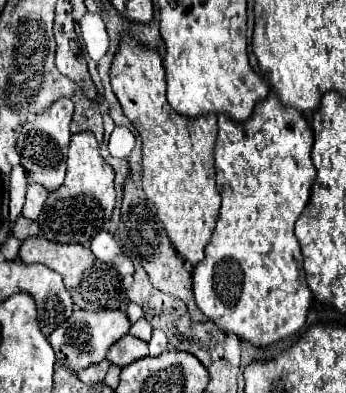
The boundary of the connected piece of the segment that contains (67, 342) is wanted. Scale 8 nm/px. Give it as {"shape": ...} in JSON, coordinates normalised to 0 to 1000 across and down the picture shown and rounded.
{"shape":[[[220,786],[202,802],[202,812],[179,822],[179,832],[168,832],[162,842],[145,847],[139,868],[145,868],[145,878],[150,878],[150,888],[156,888],[162,908],[168,908],[168,919],[197,944],[214,944],[214,954],[220,954],[243,934],[260,934],[260,929],[277,929],[277,924],[301,919],[312,888],[341,863],[353,863],[370,847],[370,837],[376,837],[376,817],[341,786],[329,786],[329,791],[277,791],[277,796]]]}

